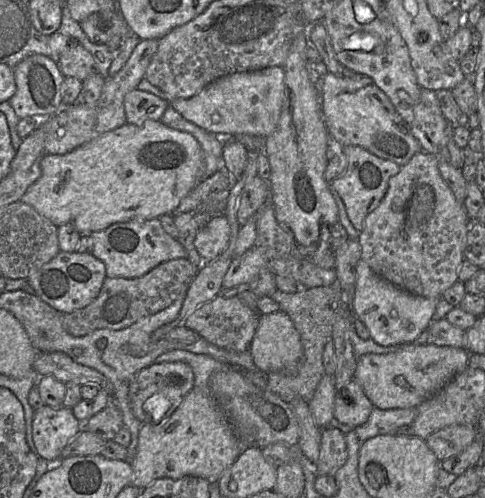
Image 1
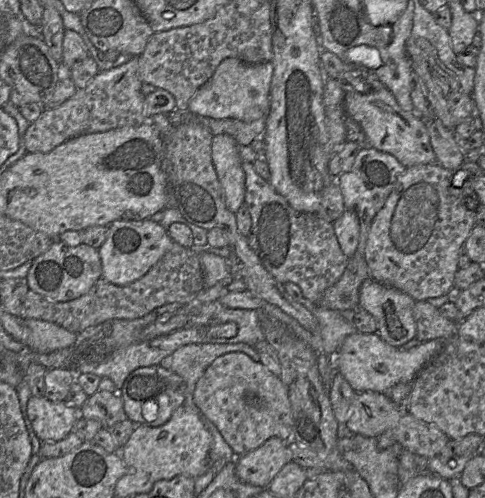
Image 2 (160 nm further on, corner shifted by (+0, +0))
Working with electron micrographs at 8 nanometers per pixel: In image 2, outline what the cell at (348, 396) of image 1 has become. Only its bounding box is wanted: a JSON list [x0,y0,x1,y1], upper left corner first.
[345,391,450,458]

